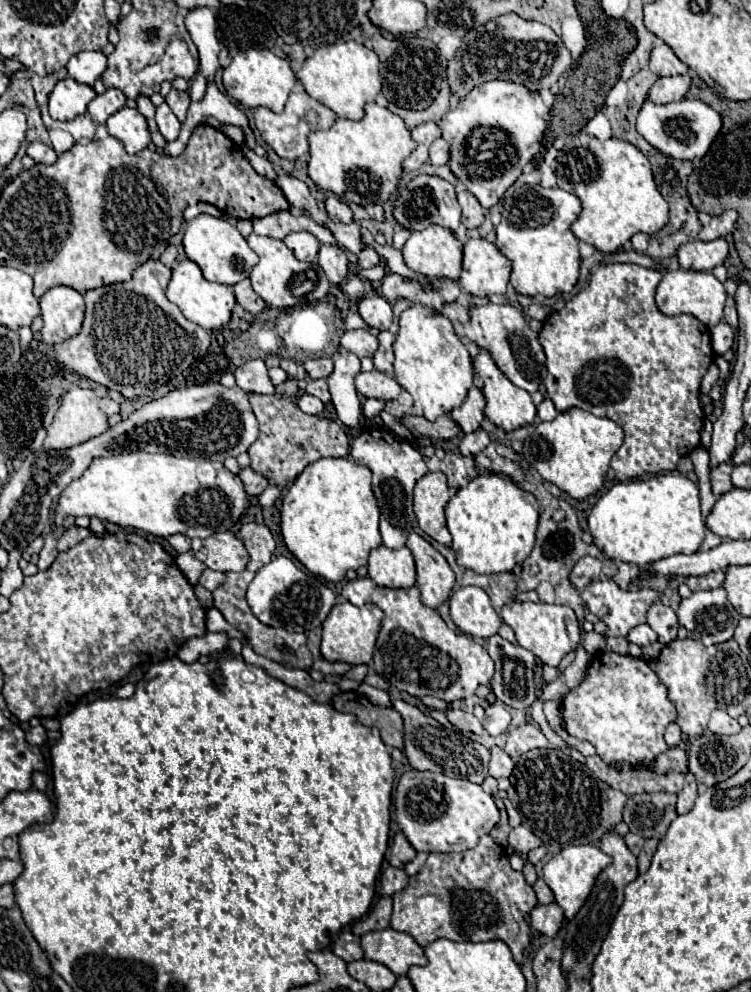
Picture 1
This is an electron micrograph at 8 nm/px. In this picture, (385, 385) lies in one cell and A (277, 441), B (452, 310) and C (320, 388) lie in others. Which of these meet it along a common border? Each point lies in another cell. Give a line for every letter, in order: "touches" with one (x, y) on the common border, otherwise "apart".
A: apart
B: apart
C: apart

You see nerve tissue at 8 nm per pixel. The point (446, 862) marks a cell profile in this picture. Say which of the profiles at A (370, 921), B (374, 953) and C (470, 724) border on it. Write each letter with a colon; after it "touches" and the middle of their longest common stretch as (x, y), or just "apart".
A: touches (392, 911)
B: touches (408, 934)
C: apart

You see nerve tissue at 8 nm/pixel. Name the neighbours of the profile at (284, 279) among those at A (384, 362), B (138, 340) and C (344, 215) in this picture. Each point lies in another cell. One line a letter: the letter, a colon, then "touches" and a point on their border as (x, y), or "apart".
A: apart
B: apart
C: apart

